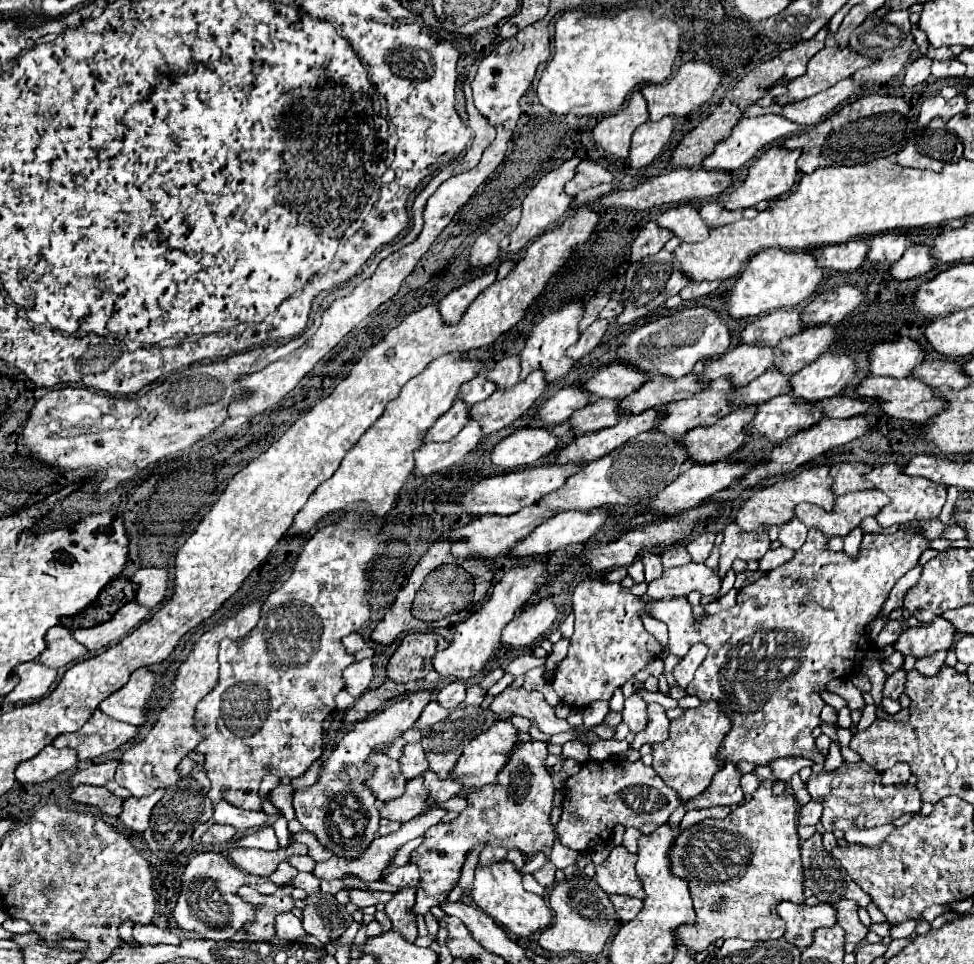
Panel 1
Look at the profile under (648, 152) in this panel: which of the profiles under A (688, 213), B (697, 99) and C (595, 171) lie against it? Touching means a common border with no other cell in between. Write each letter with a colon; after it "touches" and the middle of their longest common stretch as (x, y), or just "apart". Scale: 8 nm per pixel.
A: apart
B: touches (660, 119)
C: apart

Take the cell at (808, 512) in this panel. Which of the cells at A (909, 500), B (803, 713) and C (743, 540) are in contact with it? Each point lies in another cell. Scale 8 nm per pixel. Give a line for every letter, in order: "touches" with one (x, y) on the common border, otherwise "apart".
A: touches (887, 496)
B: touches (819, 531)
C: apart

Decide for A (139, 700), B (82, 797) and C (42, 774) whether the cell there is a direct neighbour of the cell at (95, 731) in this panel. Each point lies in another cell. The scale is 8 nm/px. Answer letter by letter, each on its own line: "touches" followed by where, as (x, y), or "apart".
A: touches (115, 719)
B: apart
C: touches (66, 747)

